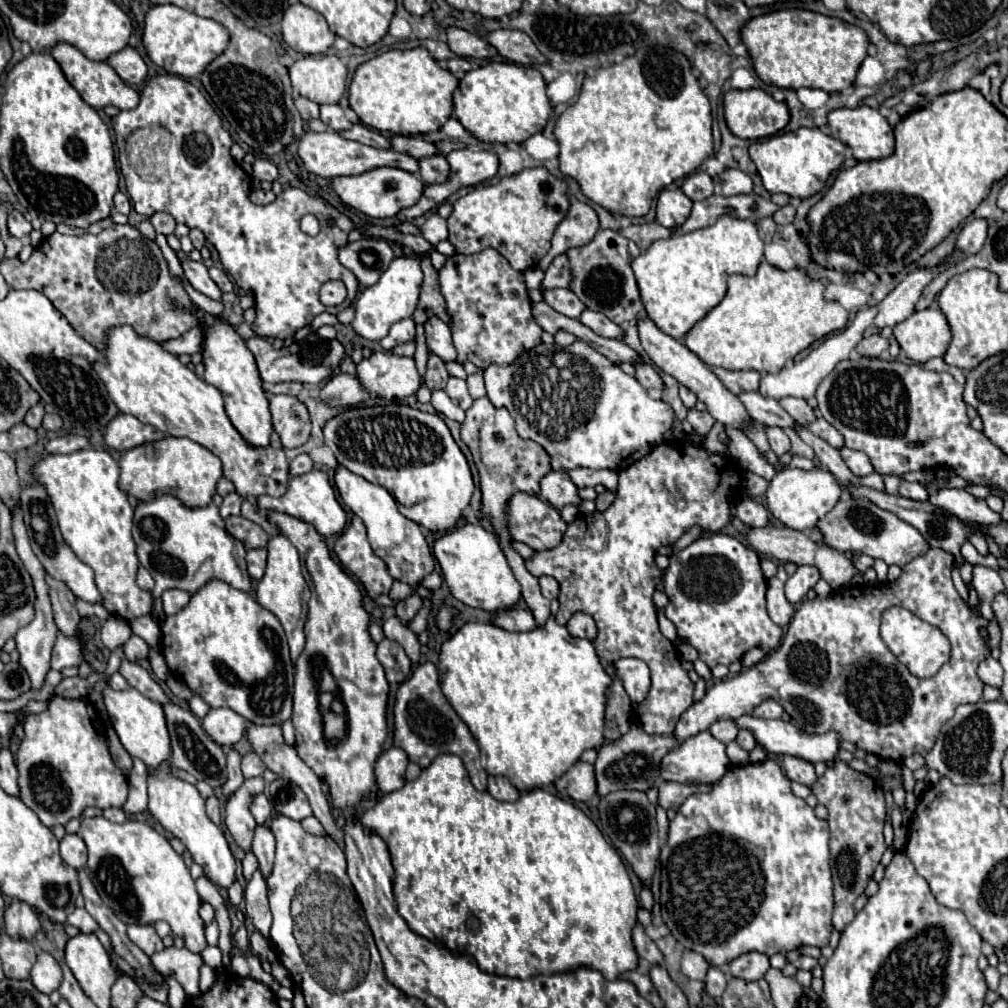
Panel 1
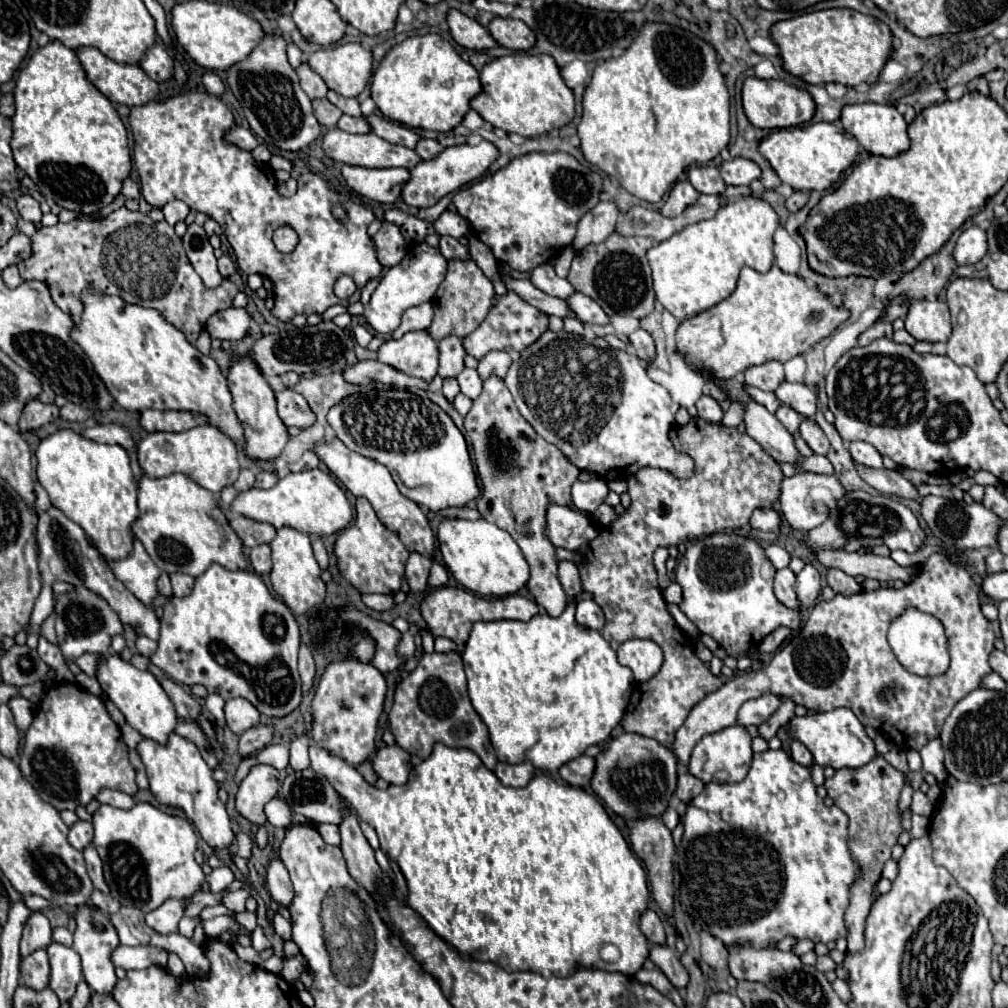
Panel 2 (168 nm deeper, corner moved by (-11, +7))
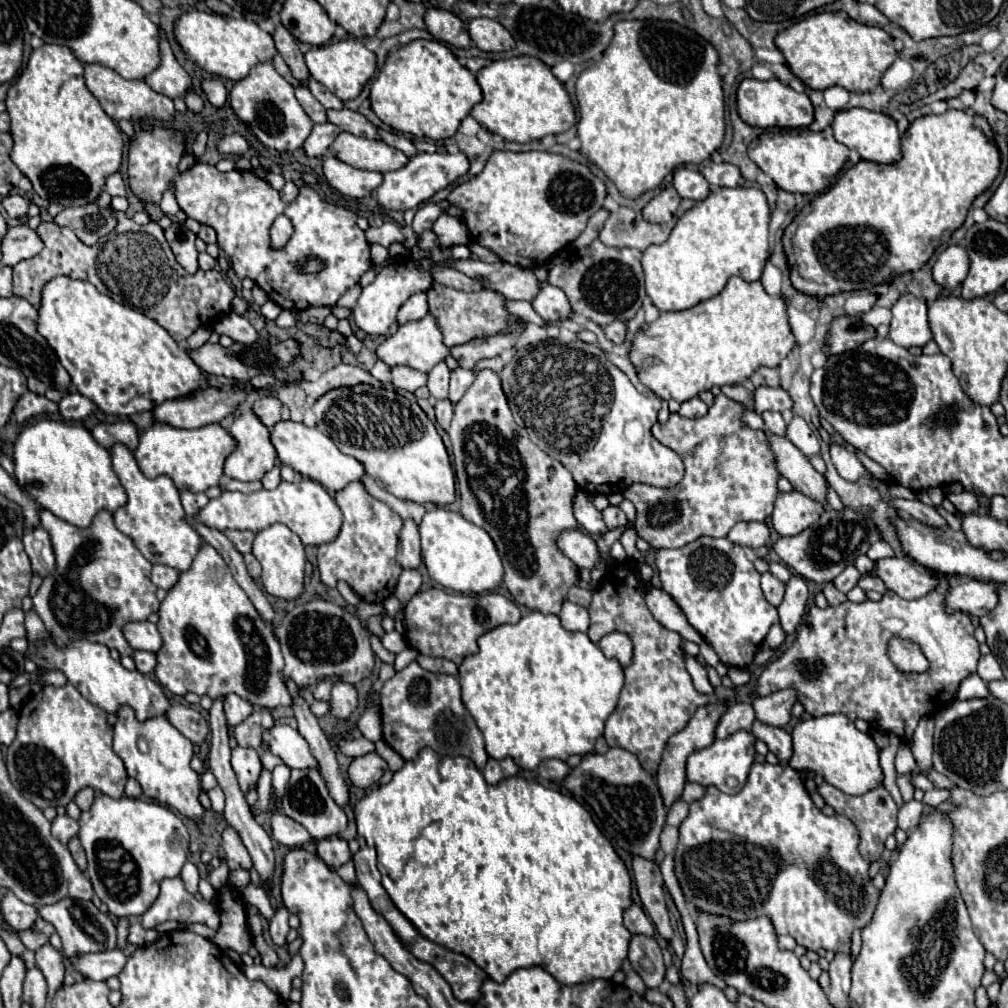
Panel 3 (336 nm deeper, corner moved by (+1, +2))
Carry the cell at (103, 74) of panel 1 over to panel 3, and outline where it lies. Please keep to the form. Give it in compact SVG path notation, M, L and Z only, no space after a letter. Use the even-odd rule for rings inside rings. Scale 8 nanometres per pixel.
M85 64L85 82L91 94L99 100L107 116L111 116L115 122L129 120L129 122L141 122L143 118L155 118L163 122L175 120L175 106L169 96L163 96L155 92L151 86L147 86L143 80L125 80L115 70L99 66L99 64Z

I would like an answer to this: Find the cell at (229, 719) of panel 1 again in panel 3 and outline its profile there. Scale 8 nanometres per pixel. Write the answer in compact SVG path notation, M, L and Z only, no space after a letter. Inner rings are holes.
M229 694L225 700L225 714L227 714L227 724L229 726L237 726L241 724L249 714L253 712L253 704L243 700L241 696Z

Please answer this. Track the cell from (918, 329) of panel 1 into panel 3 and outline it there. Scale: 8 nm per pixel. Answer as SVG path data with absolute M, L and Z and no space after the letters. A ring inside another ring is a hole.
M903 294L891 308L893 320L891 320L891 332L889 338L903 346L925 346L933 334L927 322L927 304L921 298L915 298L913 294Z

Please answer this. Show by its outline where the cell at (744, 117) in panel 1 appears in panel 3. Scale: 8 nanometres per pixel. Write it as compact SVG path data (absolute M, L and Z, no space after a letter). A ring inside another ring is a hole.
M743 80L737 90L737 108L747 124L759 128L803 128L815 120L809 96L805 92L795 92L779 80Z

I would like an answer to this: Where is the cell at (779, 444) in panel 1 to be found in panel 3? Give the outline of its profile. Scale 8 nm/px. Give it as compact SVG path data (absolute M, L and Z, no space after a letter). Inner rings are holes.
M763 412L763 420L765 420L765 426L769 432L777 434L777 436L785 436L785 420L781 418L779 412Z

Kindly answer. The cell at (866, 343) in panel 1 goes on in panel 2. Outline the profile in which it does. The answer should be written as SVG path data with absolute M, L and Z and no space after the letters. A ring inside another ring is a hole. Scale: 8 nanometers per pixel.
M877 321L875 325L871 325L867 331L863 331L863 333L859 335L859 345L863 347L863 345L867 345L867 343L879 339L879 337L887 337L887 339L893 337L893 327L891 327L891 323Z

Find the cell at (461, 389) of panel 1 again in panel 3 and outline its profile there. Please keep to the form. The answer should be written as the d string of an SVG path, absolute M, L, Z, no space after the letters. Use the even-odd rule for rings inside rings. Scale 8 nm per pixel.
M457 368L451 372L451 382L449 382L449 400L453 404L457 404L463 394L467 392L467 388L473 384L475 380L475 372L473 370L465 370L465 368Z

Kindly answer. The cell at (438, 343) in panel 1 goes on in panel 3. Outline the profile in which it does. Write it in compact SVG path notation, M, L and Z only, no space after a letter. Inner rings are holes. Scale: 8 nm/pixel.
M439 362L431 372L429 372L429 382L427 388L435 400L445 400L447 398L447 386L449 386L449 368L445 362Z

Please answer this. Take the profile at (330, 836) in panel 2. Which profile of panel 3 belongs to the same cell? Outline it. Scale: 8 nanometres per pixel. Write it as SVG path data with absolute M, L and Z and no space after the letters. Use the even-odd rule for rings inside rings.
M325 838L317 842L317 854L319 858L329 866L329 868L341 868L351 860L351 850L349 844L343 838Z

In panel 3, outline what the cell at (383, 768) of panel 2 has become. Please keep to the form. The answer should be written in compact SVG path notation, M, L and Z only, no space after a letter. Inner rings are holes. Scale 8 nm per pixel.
M375 752L359 756L351 762L349 766L349 780L357 786L357 788L369 788L371 784L377 784L383 776L383 772L387 770L387 762L377 756Z

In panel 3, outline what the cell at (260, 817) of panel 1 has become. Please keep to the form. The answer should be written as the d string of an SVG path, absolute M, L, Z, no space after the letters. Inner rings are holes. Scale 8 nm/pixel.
M275 812L271 818L271 826L273 826L273 838L289 848L301 848L309 842L315 842L313 836L295 820L291 820L289 816L285 816L283 812Z

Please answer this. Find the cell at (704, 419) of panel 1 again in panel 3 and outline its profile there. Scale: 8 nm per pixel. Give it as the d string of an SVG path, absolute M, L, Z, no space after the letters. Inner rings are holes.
M691 398L691 400L687 400L687 402L681 404L679 414L681 414L683 418L701 418L701 416L707 414L707 410L709 410L709 408L705 406L705 402L701 402L699 398Z

